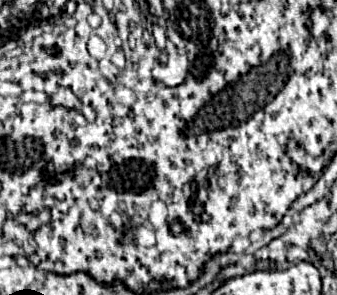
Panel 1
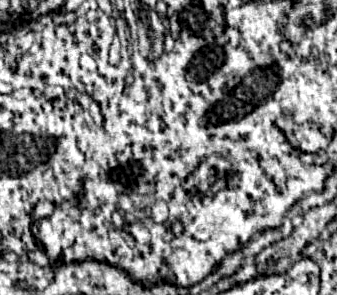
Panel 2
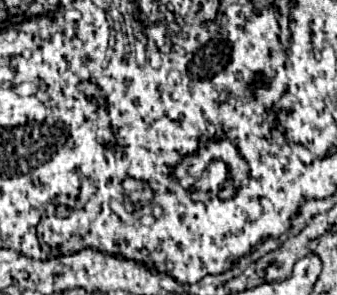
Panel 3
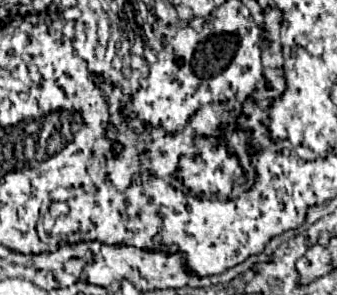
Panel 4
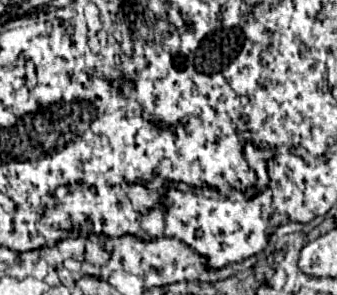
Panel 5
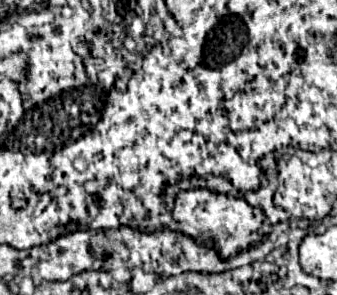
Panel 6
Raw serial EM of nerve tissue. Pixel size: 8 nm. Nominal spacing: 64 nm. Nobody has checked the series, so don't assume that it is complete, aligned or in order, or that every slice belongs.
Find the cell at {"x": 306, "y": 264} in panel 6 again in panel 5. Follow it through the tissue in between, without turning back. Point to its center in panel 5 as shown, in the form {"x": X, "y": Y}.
{"x": 328, "y": 256}

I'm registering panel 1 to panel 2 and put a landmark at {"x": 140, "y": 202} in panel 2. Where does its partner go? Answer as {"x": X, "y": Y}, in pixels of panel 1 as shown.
{"x": 140, "y": 202}

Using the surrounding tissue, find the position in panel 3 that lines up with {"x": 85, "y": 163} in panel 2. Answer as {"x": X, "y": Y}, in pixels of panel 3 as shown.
{"x": 85, "y": 163}

